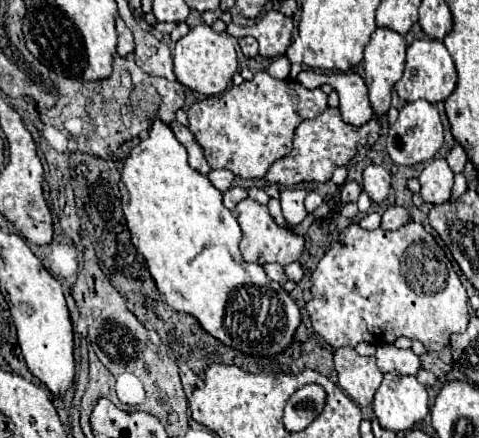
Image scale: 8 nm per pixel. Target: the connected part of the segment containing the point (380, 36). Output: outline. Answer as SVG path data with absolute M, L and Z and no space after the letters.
M375 29L371 41L365 47L363 57L363 71L365 71L365 83L369 87L369 103L375 117L381 117L391 107L391 91L395 83L401 79L405 67L405 39L399 33L393 33L391 29Z

